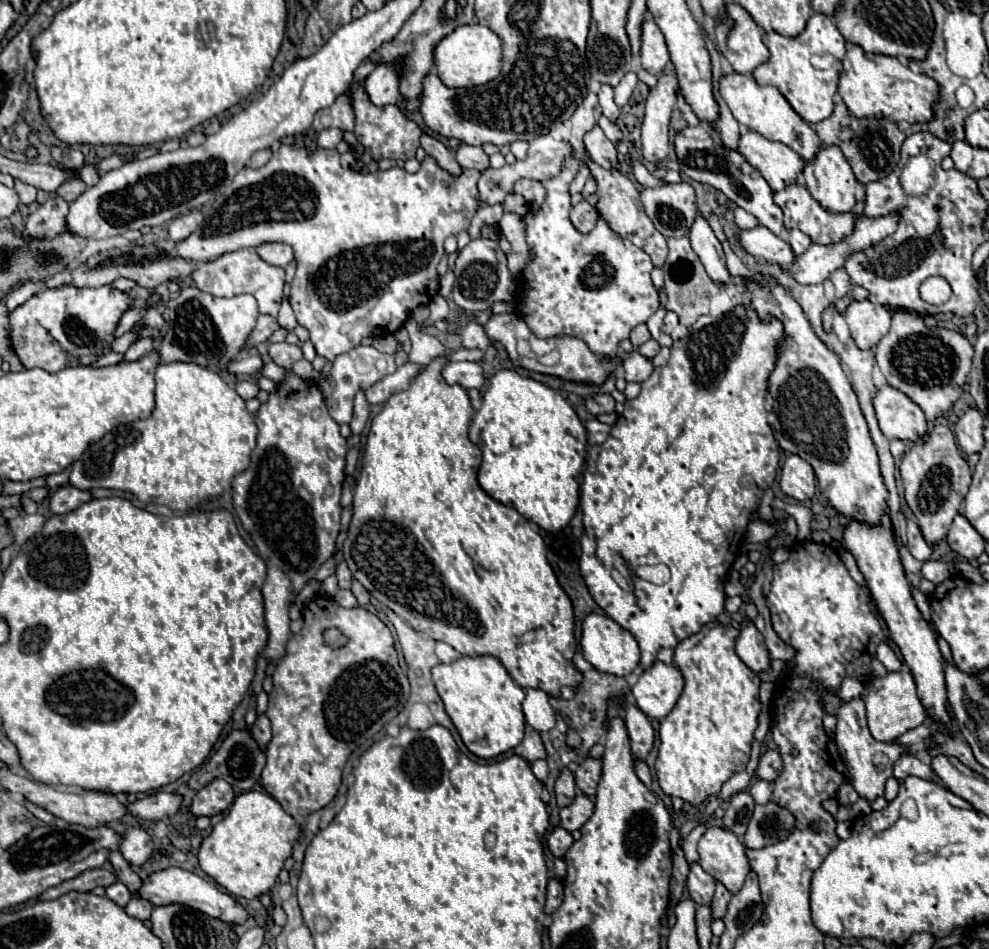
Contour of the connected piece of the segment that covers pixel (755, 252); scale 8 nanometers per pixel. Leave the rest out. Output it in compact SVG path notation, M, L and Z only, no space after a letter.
M759 225L751 231L743 231L739 237L741 247L751 253L753 257L763 257L765 261L779 263L779 265L791 265L795 261L795 253L791 245L787 245L785 239L773 235L767 227Z

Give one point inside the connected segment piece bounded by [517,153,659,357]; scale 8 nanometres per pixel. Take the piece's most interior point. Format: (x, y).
(595, 286)

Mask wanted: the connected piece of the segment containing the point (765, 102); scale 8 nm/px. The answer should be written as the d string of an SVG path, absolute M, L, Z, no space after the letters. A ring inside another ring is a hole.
M725 75L719 81L719 93L723 95L725 103L729 105L733 117L737 119L739 125L749 127L751 131L761 133L765 139L769 141L779 141L787 147L791 147L795 153L799 153L805 161L811 161L811 157L815 157L815 153L819 153L821 149L821 141L817 137L817 133L811 129L809 123L805 123L795 109L789 105L789 101L779 93L779 89L775 87L761 87L753 75Z

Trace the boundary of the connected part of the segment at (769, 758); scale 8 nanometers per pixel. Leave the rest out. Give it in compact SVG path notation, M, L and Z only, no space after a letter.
M769 749L759 761L757 777L765 779L765 781L775 781L777 775L781 773L781 769L783 769L783 759L781 759L779 749Z

